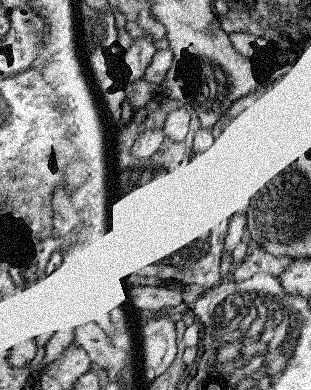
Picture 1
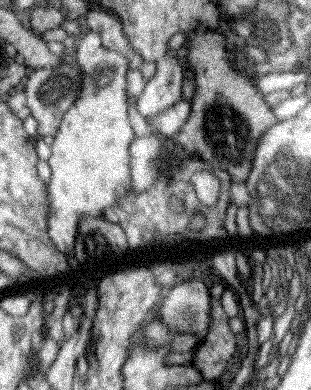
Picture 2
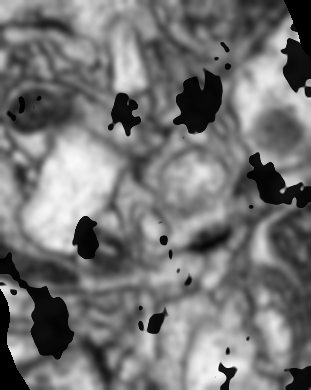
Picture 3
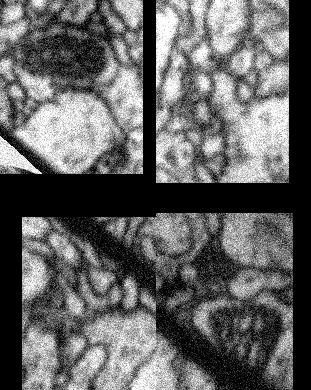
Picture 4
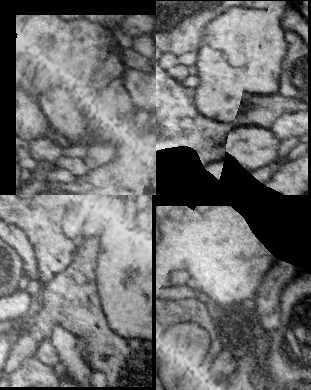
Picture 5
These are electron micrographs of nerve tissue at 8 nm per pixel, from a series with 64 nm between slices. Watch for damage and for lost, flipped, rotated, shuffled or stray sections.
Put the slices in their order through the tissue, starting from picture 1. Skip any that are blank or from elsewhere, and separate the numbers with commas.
1, 2, 3, 4, 5

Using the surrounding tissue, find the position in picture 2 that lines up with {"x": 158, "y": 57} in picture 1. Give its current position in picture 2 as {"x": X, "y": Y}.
{"x": 179, "y": 105}

